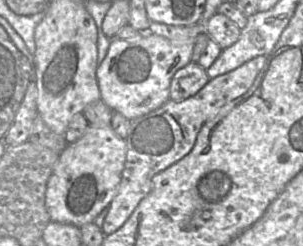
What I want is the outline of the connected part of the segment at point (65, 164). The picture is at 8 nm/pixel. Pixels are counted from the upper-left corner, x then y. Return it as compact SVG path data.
M89 126L76 142L68 144L47 182L45 205L51 222L77 227L93 220L110 205L119 187L126 161L126 141L112 127Z

